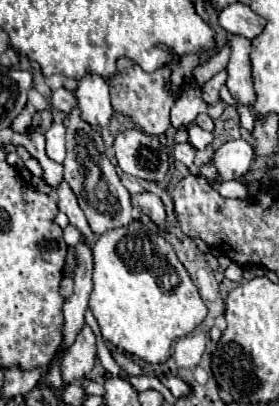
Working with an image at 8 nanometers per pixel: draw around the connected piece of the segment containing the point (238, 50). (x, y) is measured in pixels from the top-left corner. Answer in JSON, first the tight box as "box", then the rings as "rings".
{"box":[227,36,255,106],"rings":[[[231,36],[229,46],[231,46],[231,58],[227,64],[227,72],[229,72],[227,88],[239,104],[253,106],[255,90],[251,80],[251,62],[249,62],[251,40],[241,36]]]}

